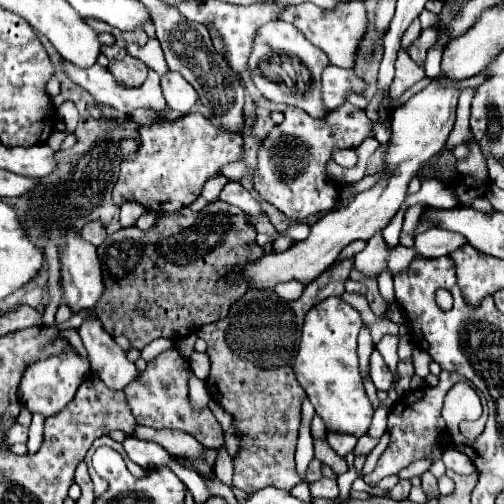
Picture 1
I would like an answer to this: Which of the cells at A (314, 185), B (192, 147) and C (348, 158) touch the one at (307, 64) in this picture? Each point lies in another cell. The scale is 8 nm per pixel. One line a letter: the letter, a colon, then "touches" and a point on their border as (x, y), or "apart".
A: touches (306, 112)
B: apart
C: apart

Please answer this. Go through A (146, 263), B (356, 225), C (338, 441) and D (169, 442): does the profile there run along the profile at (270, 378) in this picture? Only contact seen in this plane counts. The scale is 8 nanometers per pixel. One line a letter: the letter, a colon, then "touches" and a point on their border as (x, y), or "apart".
A: touches (227, 313)
B: touches (319, 275)
C: apart
D: apart

